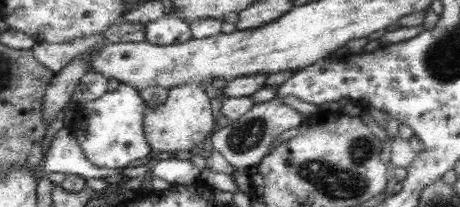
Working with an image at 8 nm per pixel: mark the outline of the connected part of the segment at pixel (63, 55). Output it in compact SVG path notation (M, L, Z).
M96 34L96 36L90 36L90 38L66 42L66 44L35 43L31 51L38 62L41 62L50 72L56 75L62 68L66 68L78 54L84 54L92 46L102 44L103 41L105 41L105 36Z

